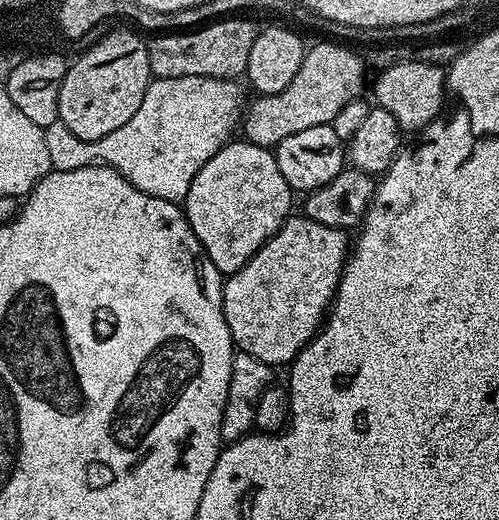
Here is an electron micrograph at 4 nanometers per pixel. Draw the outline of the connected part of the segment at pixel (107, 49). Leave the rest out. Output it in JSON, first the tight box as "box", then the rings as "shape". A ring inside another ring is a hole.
{"box":[58,30,154,142],"shape":[[[112,30],[85,54],[71,59],[58,96],[58,112],[59,121],[64,122],[74,136],[87,142],[110,136],[110,132],[122,128],[122,124],[138,112],[138,104],[142,104],[142,96],[146,96],[146,88],[154,75],[150,68],[148,42],[132,30]]]}

